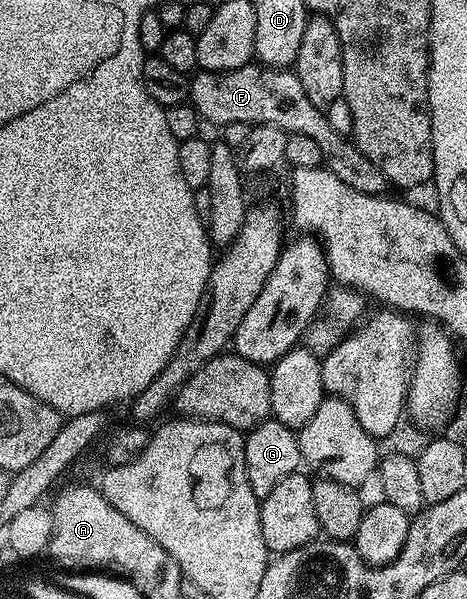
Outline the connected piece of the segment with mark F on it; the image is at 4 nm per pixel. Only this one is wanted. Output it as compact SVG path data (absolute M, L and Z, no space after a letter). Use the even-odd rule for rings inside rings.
M262 64L242 66L236 70L200 69L191 78L189 102L198 110L204 123L216 122L219 128L234 122L244 122L252 127L273 124L286 134L309 136L321 148L323 166L333 172L341 184L349 184L349 188L357 188L357 192L388 193L389 183L377 164L364 158L348 135L333 132L333 124L329 124L326 113L319 110L313 100L309 100L294 69Z

